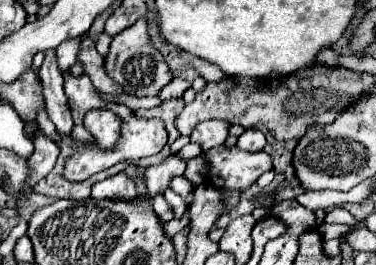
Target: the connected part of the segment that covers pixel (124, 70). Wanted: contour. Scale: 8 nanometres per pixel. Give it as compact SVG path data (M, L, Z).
M141 18L121 34L117 34L111 42L109 54L105 56L105 72L121 84L121 88L137 98L143 96L159 96L163 86L167 86L173 80L173 74L169 66L165 64L161 52L157 52L151 42L149 42L149 32L147 32L147 20Z

